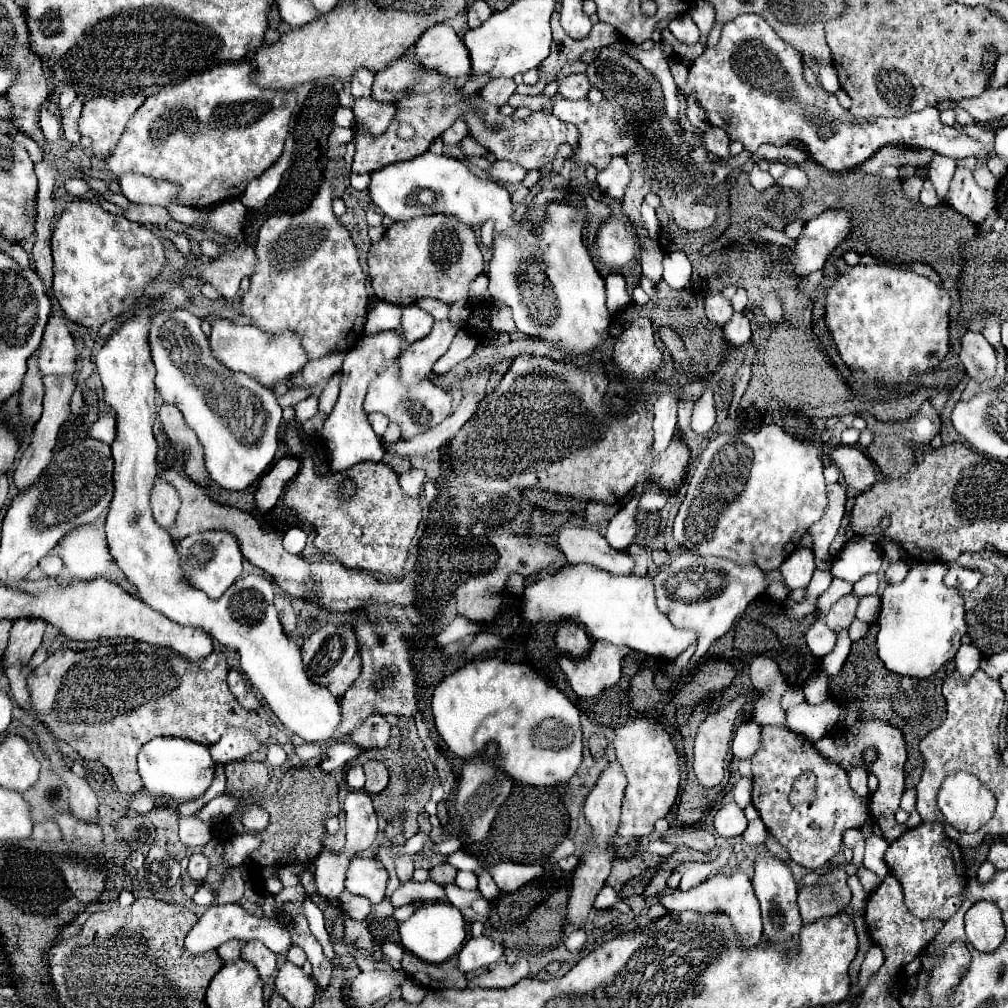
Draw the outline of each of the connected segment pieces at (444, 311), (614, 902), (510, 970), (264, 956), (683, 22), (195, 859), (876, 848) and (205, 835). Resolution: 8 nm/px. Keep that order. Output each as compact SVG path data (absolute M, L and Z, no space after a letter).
M422 299L416 303L420 309L428 311L436 321L440 319L448 319L448 311L450 311L450 305L442 303L442 301L436 301L436 299Z
M610 885L602 887L602 891L598 893L598 897L594 901L594 909L616 909L620 913L628 913L631 910L624 901L618 899L618 893Z
M520 957L514 965L508 963L498 963L494 969L488 969L486 973L474 977L468 981L468 987L512 987L518 981L526 979L530 975L530 967L528 961L524 957Z
M248 941L242 949L242 959L246 959L248 963L252 963L258 969L260 979L264 983L264 995L268 997L274 991L274 979L276 979L274 975L278 971L276 953L272 953L268 947L264 947L258 941Z
M688 13L678 15L678 17L668 25L668 29L670 29L672 35L674 35L680 43L684 43L684 45L694 45L694 43L698 43L698 39L700 39L700 31L698 31L696 23L692 21L692 17L690 17Z
M194 853L190 857L190 865L188 865L188 873L194 881L204 881L206 873L208 873L208 859L202 853Z
M868 837L866 839L866 855L864 855L864 867L874 871L880 879L888 875L888 867L884 861L884 853L888 849L888 843L882 837Z
M194 815L180 819L180 841L188 847L204 847L212 839L212 831L206 823Z

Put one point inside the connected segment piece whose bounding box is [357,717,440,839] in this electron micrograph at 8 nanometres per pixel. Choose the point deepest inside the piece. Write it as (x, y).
(412, 776)

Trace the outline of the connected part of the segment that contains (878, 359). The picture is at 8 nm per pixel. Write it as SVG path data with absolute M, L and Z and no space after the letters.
M854 265L838 273L826 295L826 327L844 363L862 369L870 381L904 385L912 373L928 373L948 351L950 295L910 269Z

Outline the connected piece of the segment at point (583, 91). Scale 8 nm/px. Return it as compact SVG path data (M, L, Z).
M584 73L564 77L558 87L558 95L562 95L564 99L586 99L588 91L590 91L590 83L586 81Z

